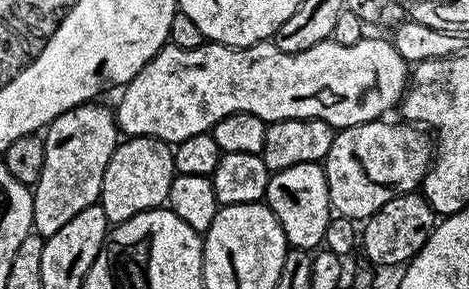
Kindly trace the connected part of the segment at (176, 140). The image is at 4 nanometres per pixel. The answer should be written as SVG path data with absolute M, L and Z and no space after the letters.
M363 38L360 42L353 44L353 46L340 46L340 42L329 39L320 42L316 46L312 46L308 50L300 50L299 52L285 52L277 48L273 42L253 44L247 48L229 48L226 44L203 42L203 44L196 46L192 50L184 50L180 46L167 43L166 47L160 49L121 89L122 97L118 100L118 108L116 107L116 119L119 129L121 129L127 137L151 136L157 140L163 140L165 144L171 146L184 142L184 138L192 138L192 134L210 132L216 126L216 122L220 122L228 114L256 114L256 118L267 122L276 120L319 120L337 130L347 128L348 126L360 126L364 122L381 120L387 114L390 114L386 112L392 111L393 108L395 111L395 109L401 105L402 96L406 92L407 83L408 61L396 51L393 43L391 43L389 39L370 40L370 38Z

